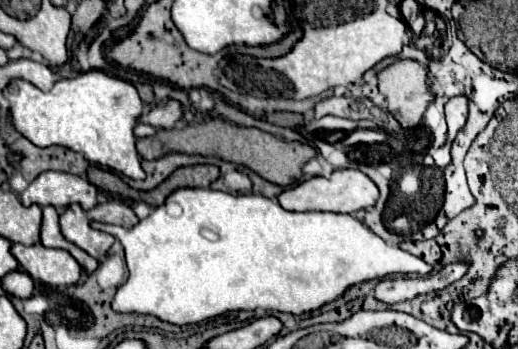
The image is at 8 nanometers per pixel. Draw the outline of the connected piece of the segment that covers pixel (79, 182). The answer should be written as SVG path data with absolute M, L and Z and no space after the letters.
M45 171L21 193L21 203L35 203L41 207L53 205L57 209L67 207L71 203L79 203L83 209L93 209L97 205L95 195L97 187L83 177L59 171Z

